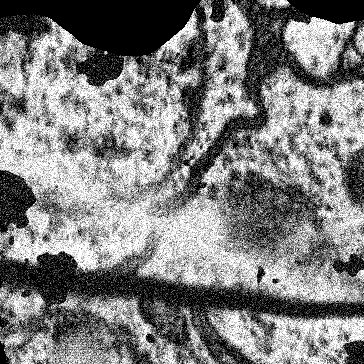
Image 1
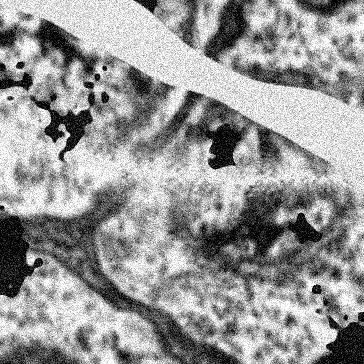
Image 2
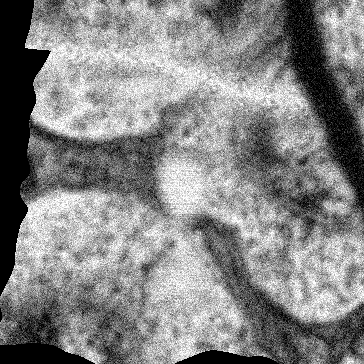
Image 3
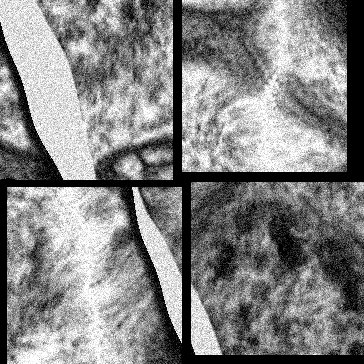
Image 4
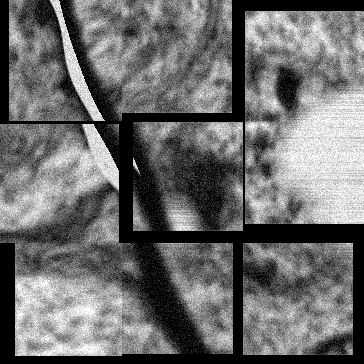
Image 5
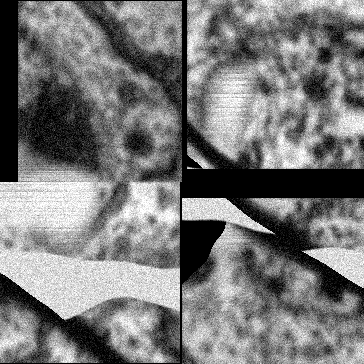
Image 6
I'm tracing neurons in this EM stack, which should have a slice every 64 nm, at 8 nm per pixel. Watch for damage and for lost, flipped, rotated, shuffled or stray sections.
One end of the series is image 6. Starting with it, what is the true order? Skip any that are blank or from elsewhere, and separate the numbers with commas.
6, 5, 4, 3, 2, 1

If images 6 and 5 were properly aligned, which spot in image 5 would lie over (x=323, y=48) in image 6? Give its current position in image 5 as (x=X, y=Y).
(x=273, y=273)

